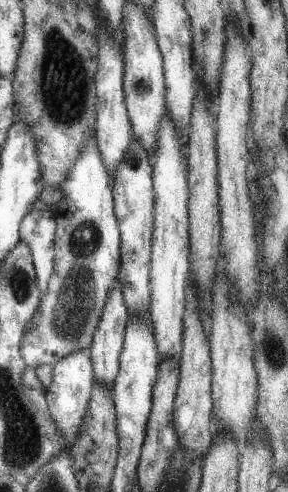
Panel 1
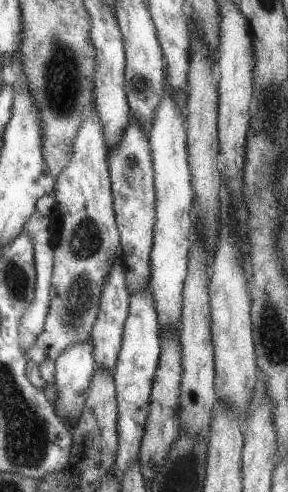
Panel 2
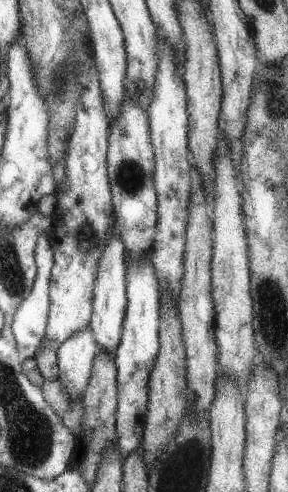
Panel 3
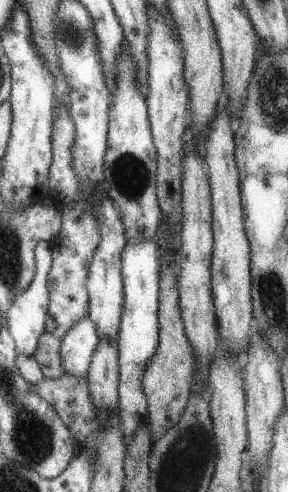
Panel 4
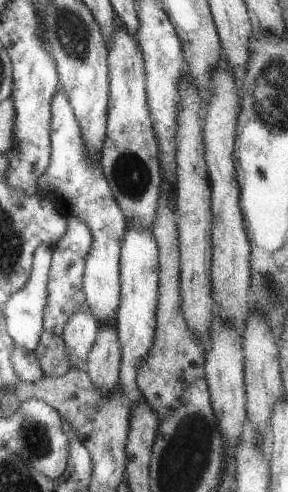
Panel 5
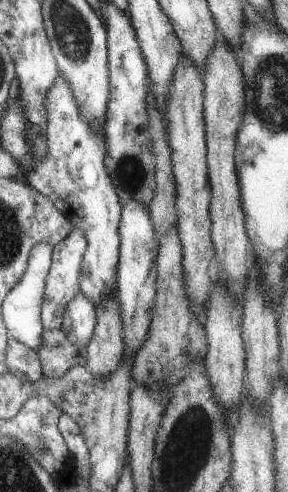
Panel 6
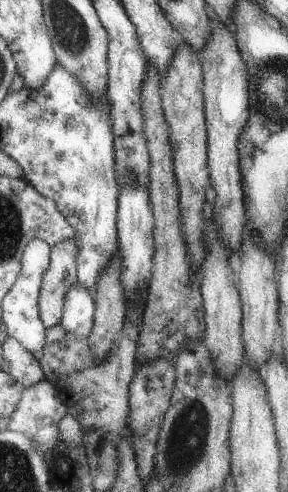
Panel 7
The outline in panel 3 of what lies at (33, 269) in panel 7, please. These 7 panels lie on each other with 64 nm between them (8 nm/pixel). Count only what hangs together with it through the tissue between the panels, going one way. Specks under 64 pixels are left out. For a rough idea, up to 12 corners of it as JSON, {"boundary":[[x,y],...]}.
{"boundary":[[49,234],[35,250],[37,280],[13,314],[21,358],[35,358],[45,340],[53,252]]}

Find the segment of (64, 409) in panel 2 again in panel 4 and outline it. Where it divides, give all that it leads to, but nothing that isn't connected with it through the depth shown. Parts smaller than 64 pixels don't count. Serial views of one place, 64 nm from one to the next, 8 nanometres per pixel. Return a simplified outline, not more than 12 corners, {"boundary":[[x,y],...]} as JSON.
{"boundary":[[89,318],[61,340],[65,374],[85,380],[99,344]]}

